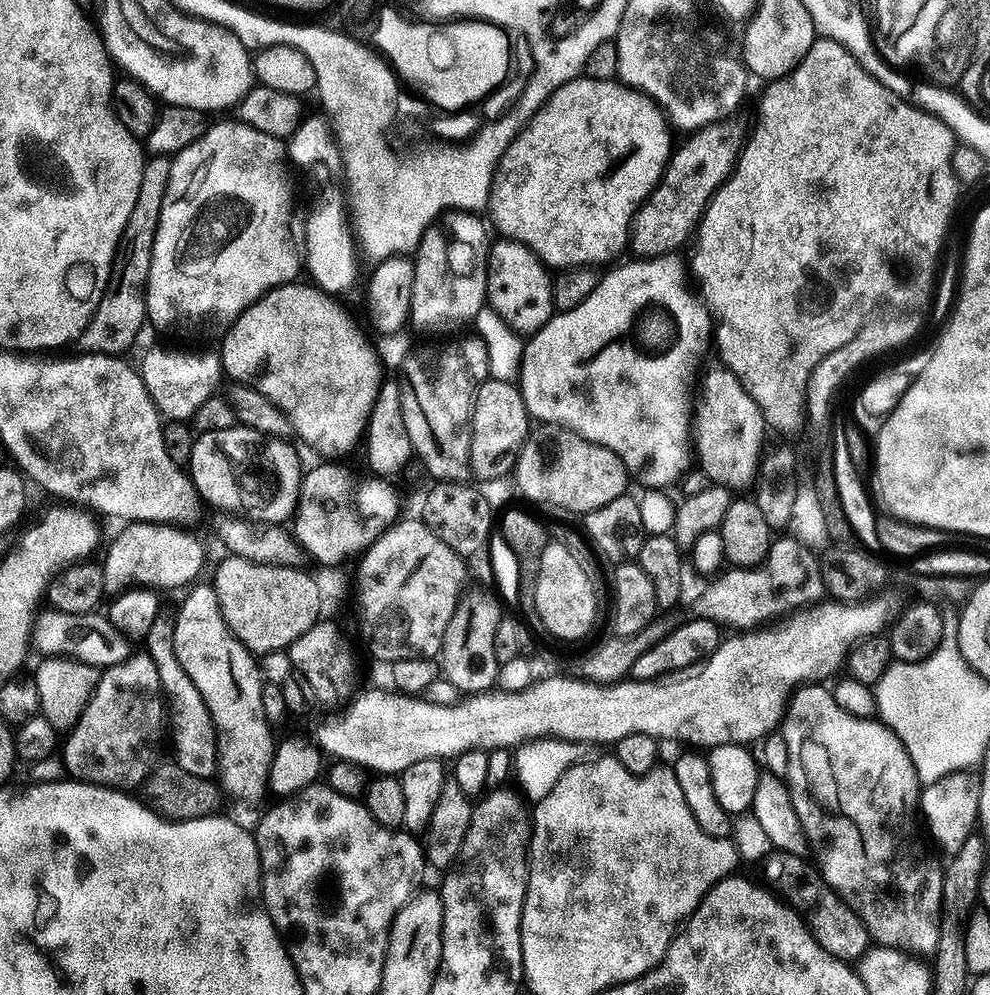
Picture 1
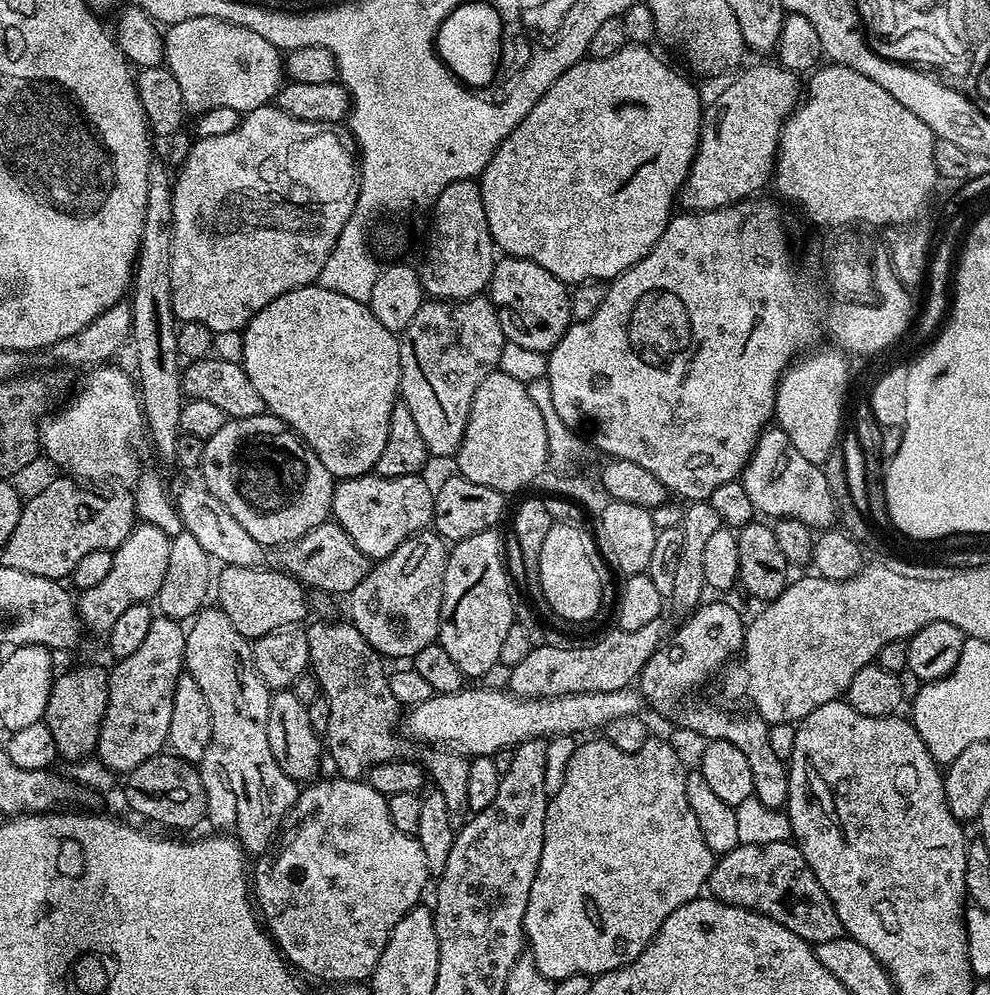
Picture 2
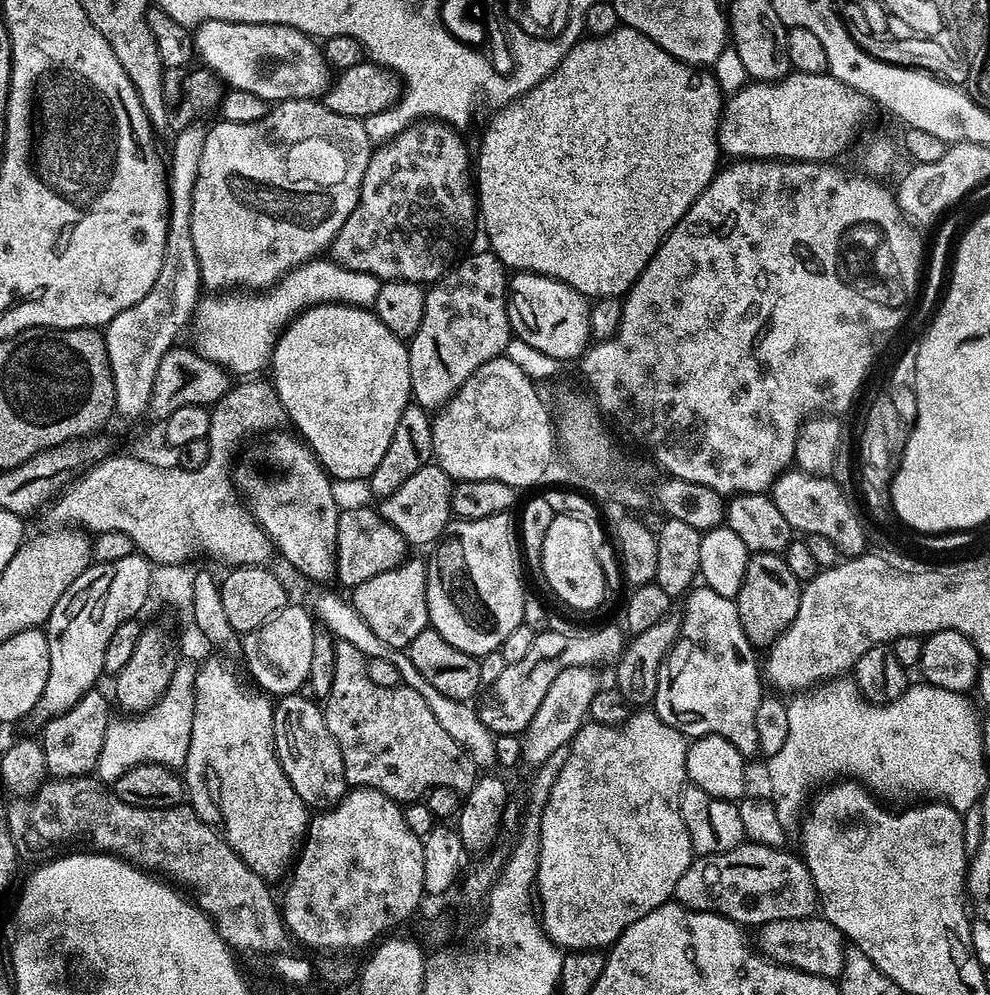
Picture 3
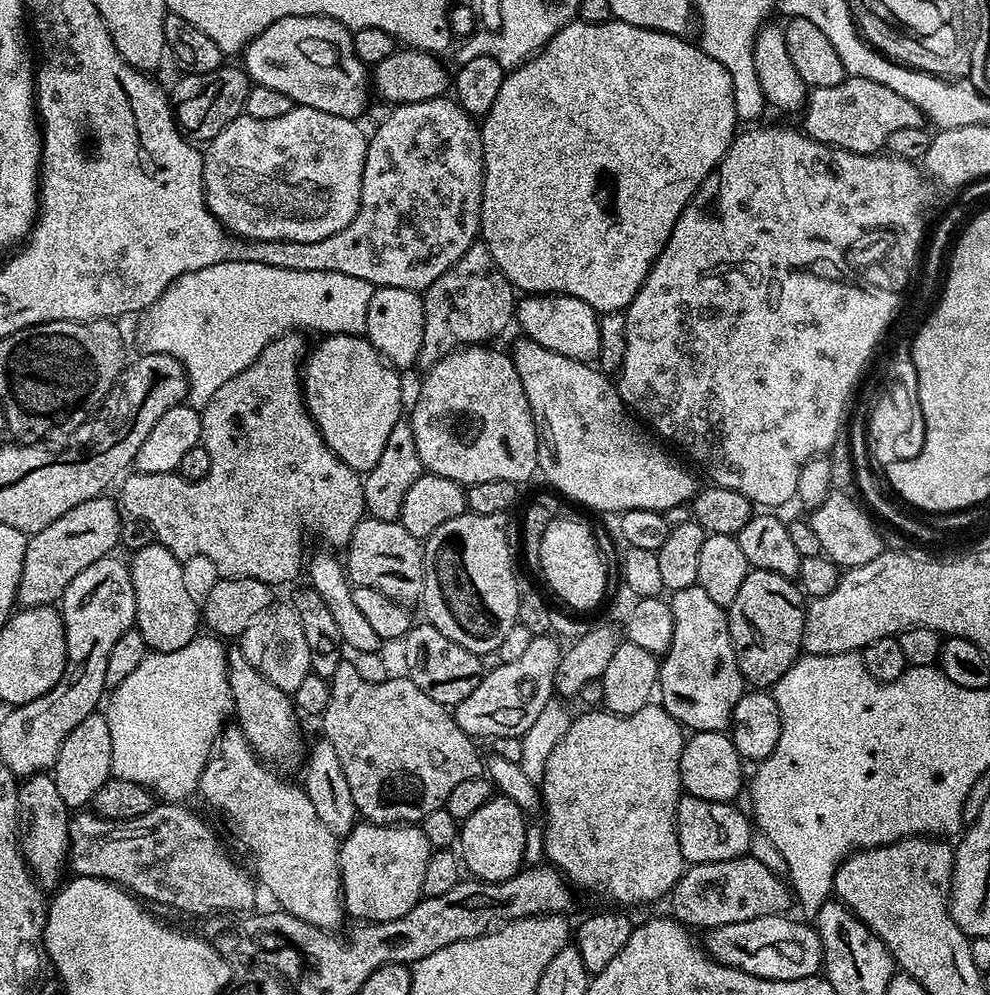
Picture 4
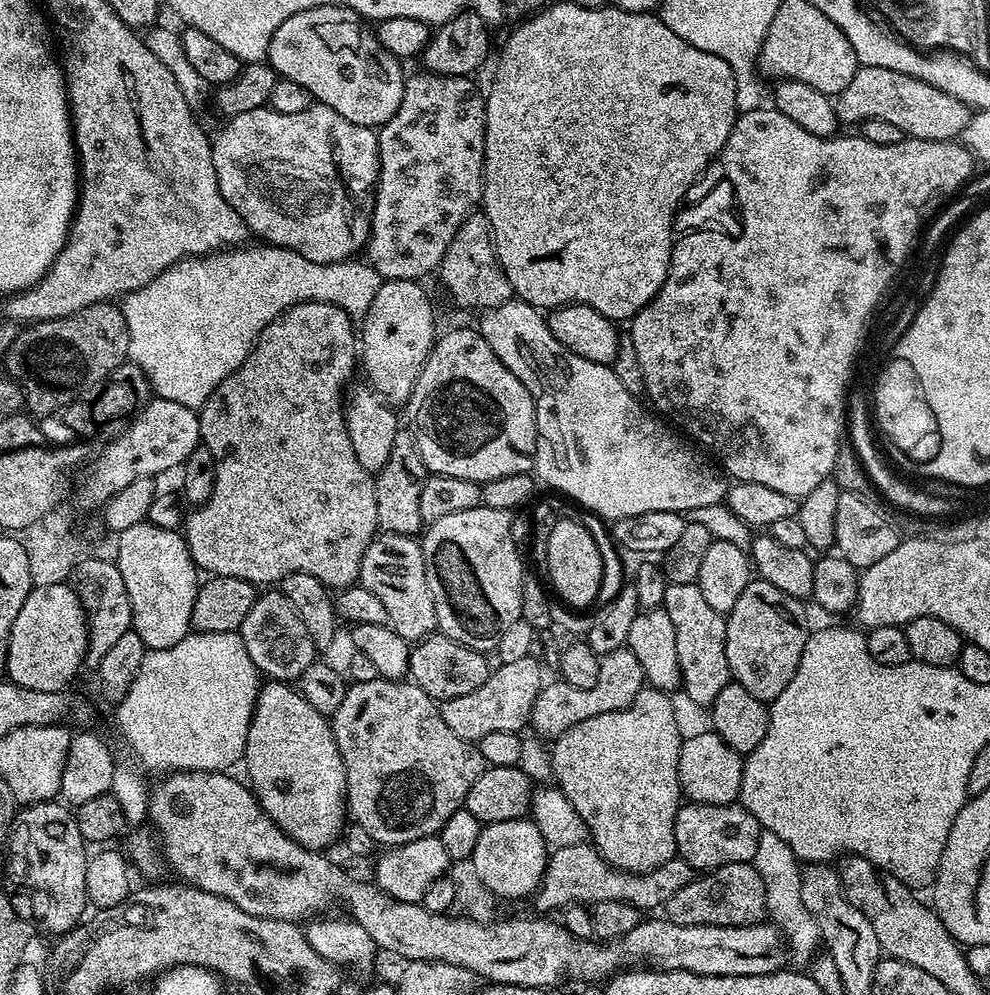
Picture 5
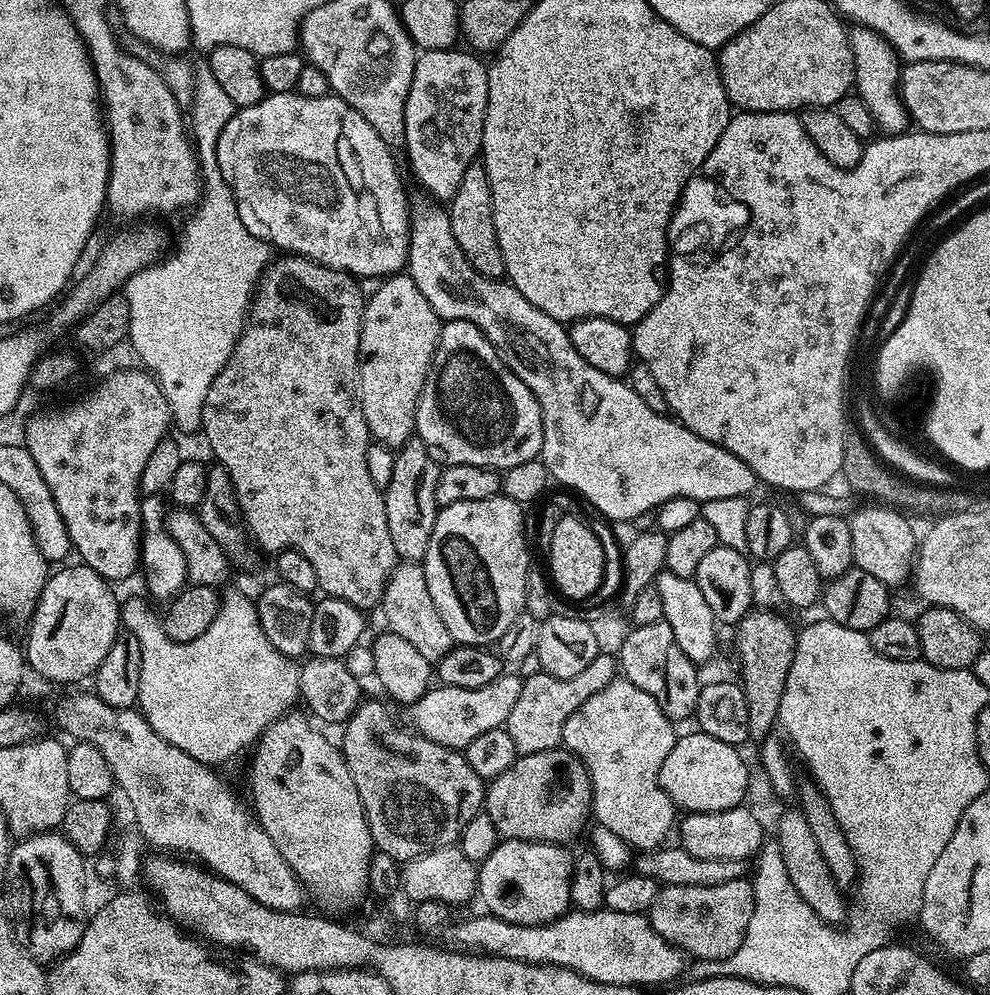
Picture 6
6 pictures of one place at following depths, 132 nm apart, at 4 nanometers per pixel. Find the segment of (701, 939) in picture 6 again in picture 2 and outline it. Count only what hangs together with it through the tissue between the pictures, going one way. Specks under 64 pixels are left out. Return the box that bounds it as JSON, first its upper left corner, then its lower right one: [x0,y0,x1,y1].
[706,840,842,946]

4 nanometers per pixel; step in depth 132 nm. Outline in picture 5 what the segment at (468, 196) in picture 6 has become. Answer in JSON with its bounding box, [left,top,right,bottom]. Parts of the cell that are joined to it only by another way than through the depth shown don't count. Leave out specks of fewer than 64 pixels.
[438,211,514,310]

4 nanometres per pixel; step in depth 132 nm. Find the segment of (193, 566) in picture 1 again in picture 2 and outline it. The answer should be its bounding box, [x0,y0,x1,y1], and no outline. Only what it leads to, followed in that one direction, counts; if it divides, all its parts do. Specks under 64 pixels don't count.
[78,523,170,634]

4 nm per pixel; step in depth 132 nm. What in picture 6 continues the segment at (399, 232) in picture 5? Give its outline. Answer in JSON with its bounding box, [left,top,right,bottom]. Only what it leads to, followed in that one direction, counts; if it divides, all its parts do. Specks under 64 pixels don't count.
[402,47,488,202]

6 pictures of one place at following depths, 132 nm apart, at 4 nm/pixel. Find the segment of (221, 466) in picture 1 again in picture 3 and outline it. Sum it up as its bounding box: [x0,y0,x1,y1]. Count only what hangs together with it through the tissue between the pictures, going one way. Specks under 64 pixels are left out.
[232,430,341,586]

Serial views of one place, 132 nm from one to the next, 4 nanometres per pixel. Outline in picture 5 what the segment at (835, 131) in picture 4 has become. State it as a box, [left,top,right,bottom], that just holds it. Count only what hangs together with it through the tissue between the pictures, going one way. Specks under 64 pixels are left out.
[834,66,973,140]

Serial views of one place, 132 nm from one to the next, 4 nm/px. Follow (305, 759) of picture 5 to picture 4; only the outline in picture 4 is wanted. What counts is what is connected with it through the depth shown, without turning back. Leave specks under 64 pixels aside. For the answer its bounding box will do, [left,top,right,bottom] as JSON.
[228,646,306,761]

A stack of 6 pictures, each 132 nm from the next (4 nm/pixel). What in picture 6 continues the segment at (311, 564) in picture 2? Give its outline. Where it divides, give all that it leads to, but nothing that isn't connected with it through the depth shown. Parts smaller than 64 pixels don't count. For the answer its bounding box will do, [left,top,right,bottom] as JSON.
[384,562,454,662]

